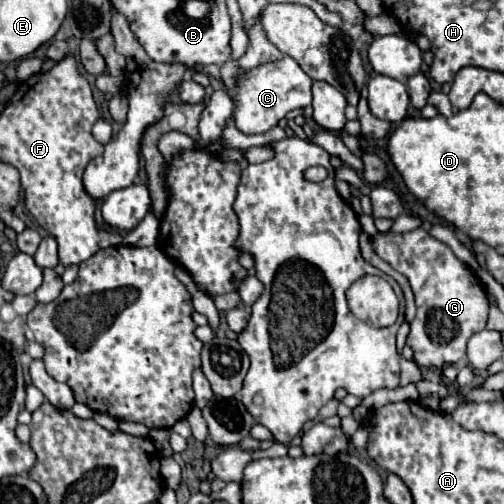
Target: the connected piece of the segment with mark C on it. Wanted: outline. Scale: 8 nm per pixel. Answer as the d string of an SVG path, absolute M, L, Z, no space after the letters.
M283 57L273 63L265 63L257 69L251 69L241 75L239 85L235 87L235 123L243 133L265 133L279 123L289 111L303 109L311 105L311 79L297 65L295 59Z

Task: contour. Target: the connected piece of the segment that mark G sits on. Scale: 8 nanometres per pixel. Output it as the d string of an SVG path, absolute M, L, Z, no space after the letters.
M421 227L407 233L377 235L373 237L373 249L395 271L403 273L413 287L417 315L413 319L407 345L415 351L415 363L419 367L441 369L447 363L463 359L469 337L485 329L489 313L487 293L481 289L477 277L445 243L431 237Z

